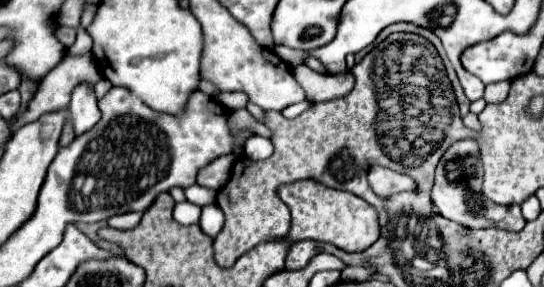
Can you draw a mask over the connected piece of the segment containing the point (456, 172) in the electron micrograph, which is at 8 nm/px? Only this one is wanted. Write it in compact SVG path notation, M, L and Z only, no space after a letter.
M464 138L460 142L454 142L446 154L440 158L436 168L436 182L432 188L432 202L440 208L440 214L448 220L460 222L470 228L502 228L502 230L522 230L526 220L520 212L520 206L500 206L492 200L488 200L482 194L482 160L480 160L480 148L474 138Z

